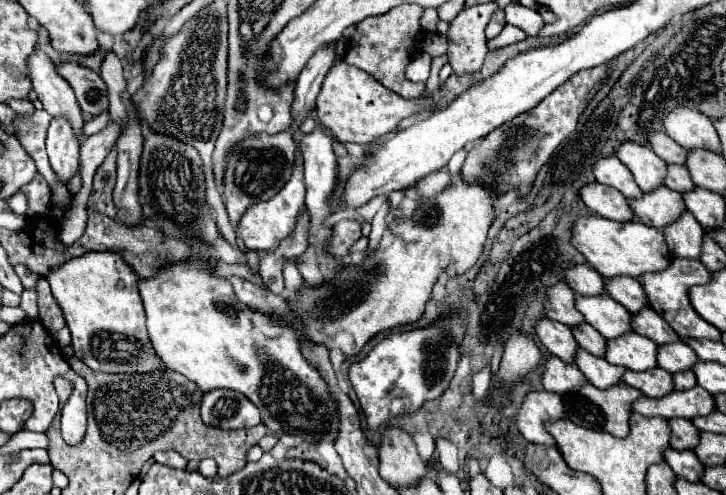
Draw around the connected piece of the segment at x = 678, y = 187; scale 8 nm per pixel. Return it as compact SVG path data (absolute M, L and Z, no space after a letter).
M668 166L668 176L664 182L670 190L676 190L680 194L686 194L696 188L696 184L690 180L690 172L686 168L678 168L678 166Z

